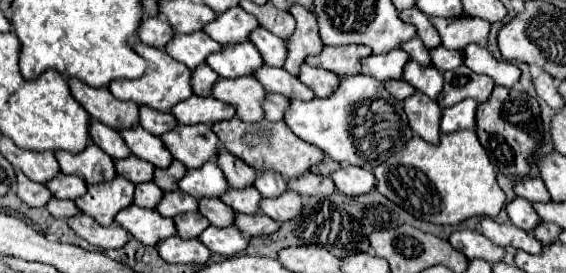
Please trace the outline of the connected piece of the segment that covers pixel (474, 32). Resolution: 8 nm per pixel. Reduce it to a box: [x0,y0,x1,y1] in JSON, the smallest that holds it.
[431,16,491,50]

